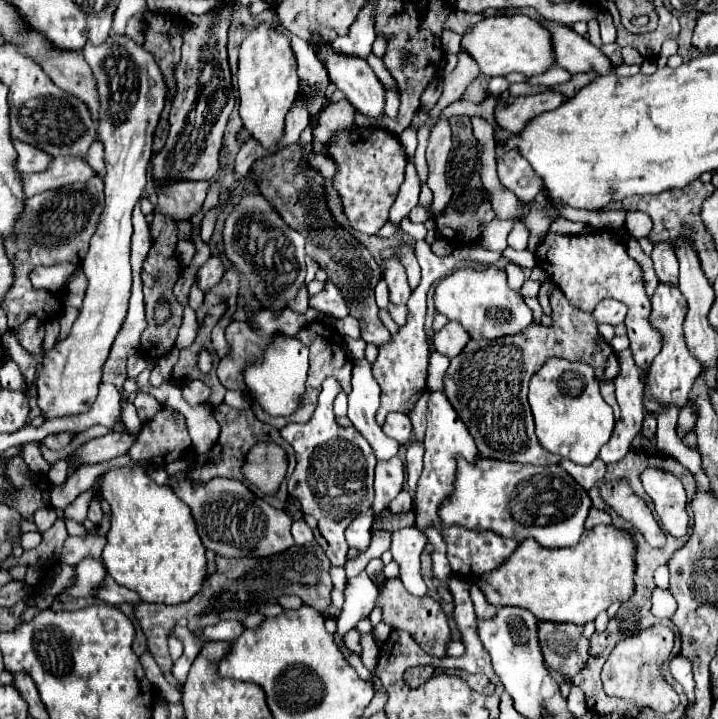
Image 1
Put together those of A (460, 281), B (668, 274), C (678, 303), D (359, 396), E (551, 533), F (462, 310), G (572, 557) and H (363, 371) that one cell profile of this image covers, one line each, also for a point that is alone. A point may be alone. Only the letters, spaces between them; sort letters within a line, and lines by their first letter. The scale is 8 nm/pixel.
A F
B
C
D H
E
G

